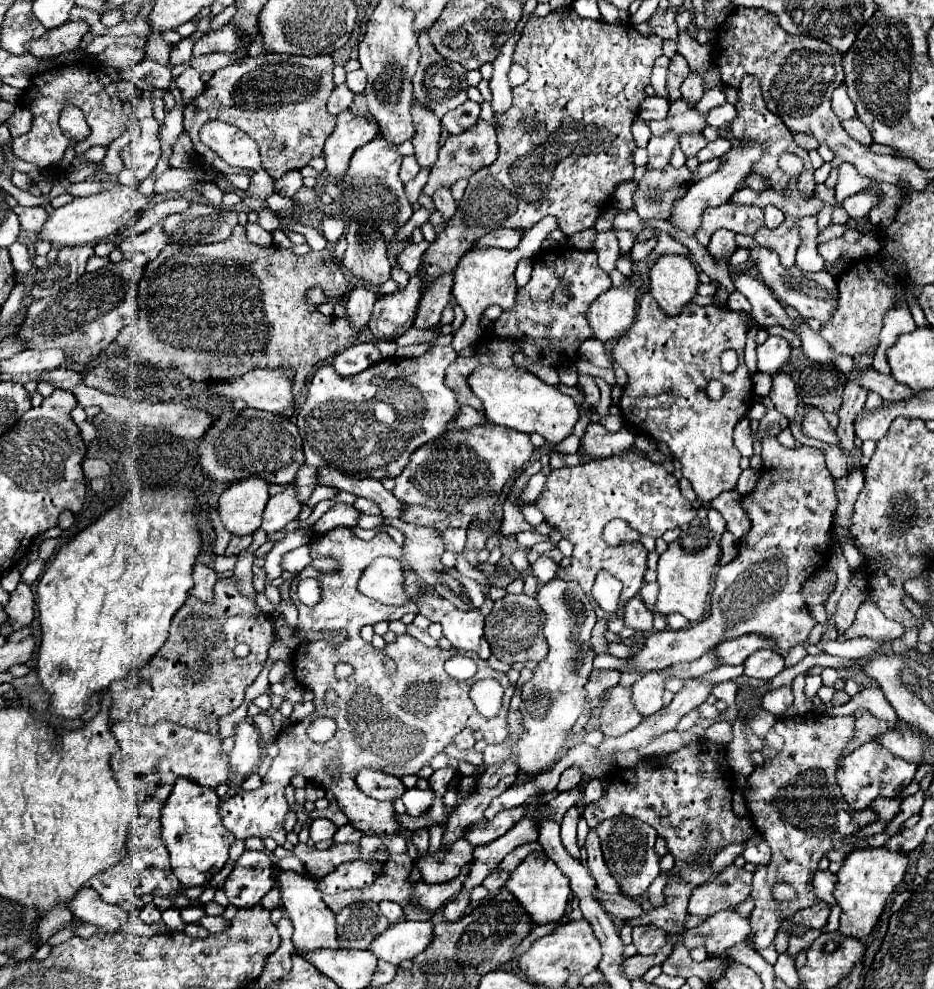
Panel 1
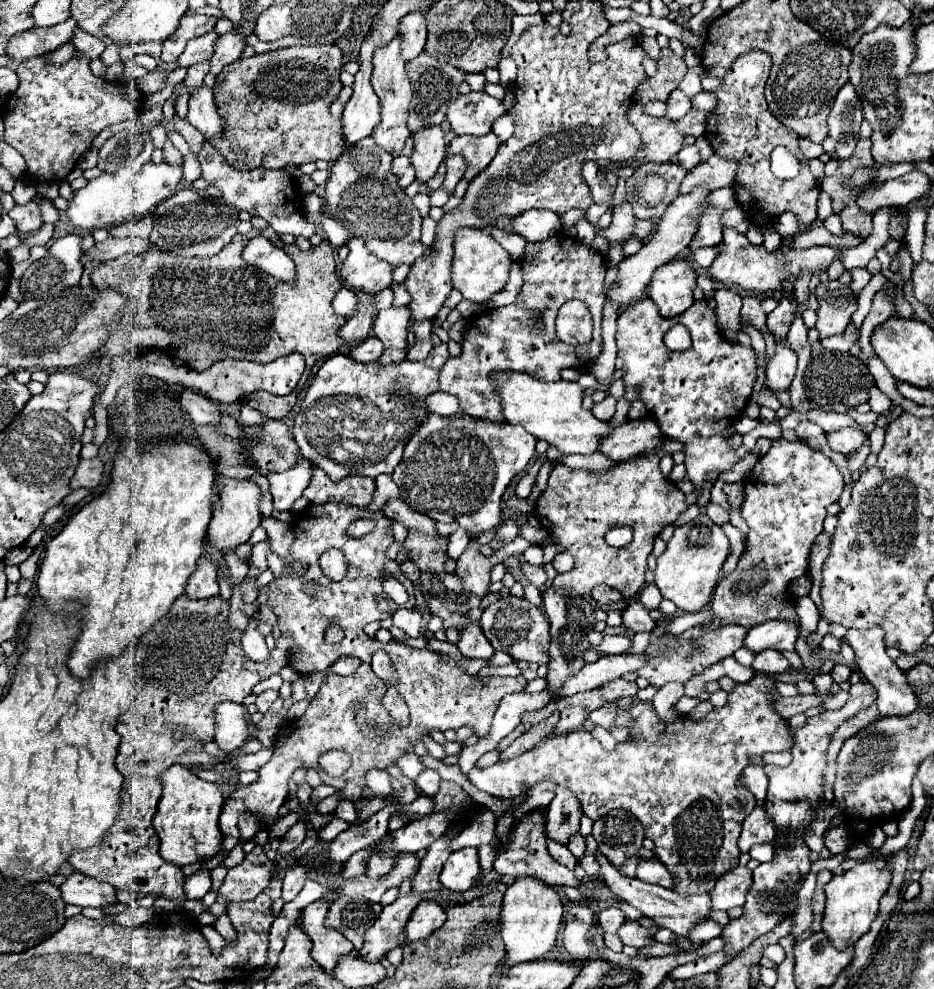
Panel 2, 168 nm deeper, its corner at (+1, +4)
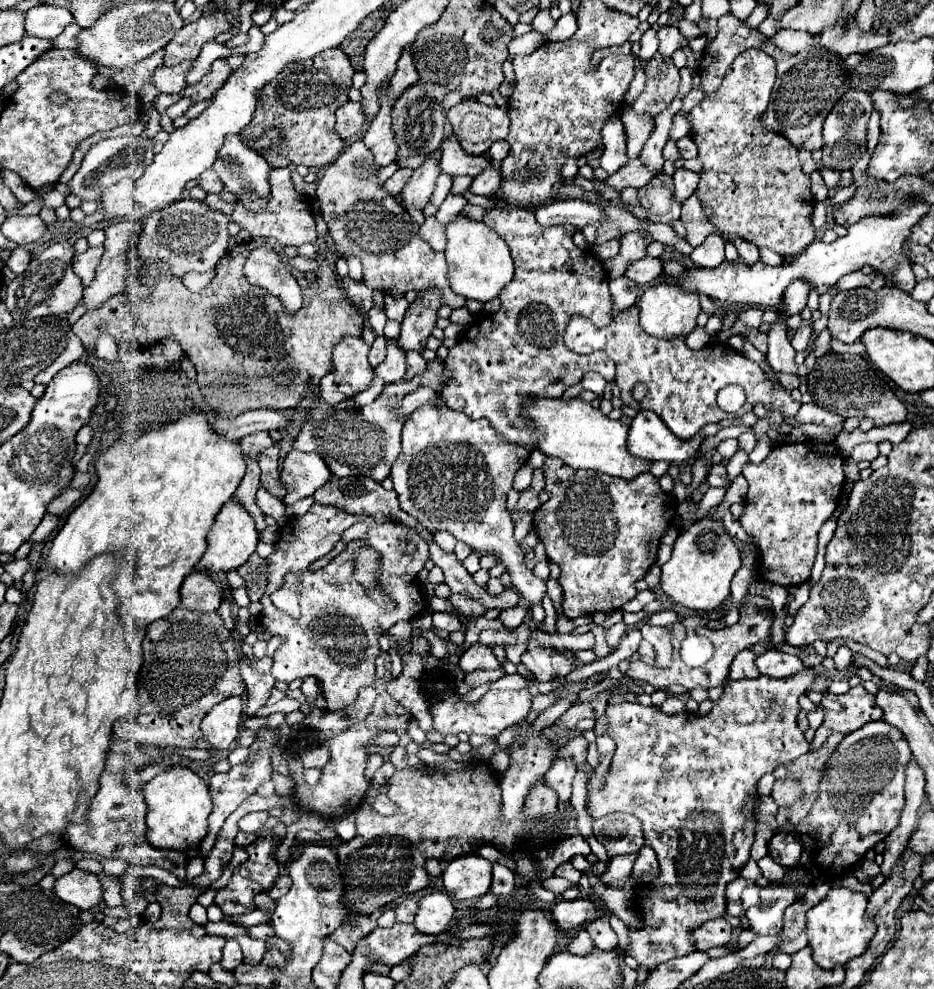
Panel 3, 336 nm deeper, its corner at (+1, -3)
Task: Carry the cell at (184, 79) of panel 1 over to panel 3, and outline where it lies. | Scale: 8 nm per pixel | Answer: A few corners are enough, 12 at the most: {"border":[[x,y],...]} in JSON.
{"border":[[225,136],[213,170],[241,202],[261,212],[269,198],[265,158]]}

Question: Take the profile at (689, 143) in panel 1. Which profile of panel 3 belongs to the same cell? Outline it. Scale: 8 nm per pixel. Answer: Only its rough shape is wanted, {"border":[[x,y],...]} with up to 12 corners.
{"border":[[687,168],[673,174],[675,196],[683,202],[697,188],[699,174]]}

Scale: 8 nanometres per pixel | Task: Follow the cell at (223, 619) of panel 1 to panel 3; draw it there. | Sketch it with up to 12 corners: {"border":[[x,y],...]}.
{"border":[[217,612],[149,624],[121,740],[197,748],[201,720],[243,696]]}

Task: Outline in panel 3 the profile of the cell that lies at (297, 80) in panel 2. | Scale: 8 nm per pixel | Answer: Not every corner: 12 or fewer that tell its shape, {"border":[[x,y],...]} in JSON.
{"border":[[339,48],[287,64],[261,88],[243,142],[271,168],[329,166],[353,72]]}

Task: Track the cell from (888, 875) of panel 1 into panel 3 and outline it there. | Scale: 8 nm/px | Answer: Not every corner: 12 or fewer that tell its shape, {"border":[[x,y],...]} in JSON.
{"border":[[831,888],[807,912],[813,960],[829,970],[875,936],[869,898]]}

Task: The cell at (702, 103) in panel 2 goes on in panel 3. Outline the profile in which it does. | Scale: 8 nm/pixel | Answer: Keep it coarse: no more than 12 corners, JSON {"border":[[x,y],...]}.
{"border":[[677,112],[671,126],[671,140],[691,134],[687,114]]}

